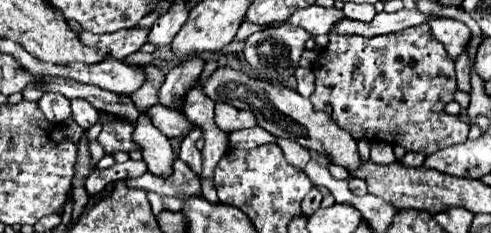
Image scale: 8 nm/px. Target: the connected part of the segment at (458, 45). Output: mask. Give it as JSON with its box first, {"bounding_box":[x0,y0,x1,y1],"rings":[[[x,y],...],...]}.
{"bounding_box":[429,19,471,61],"rings":[[[431,19],[429,25],[431,25],[433,35],[445,45],[449,57],[457,61],[457,57],[465,51],[471,37],[467,25],[455,19]]]}

